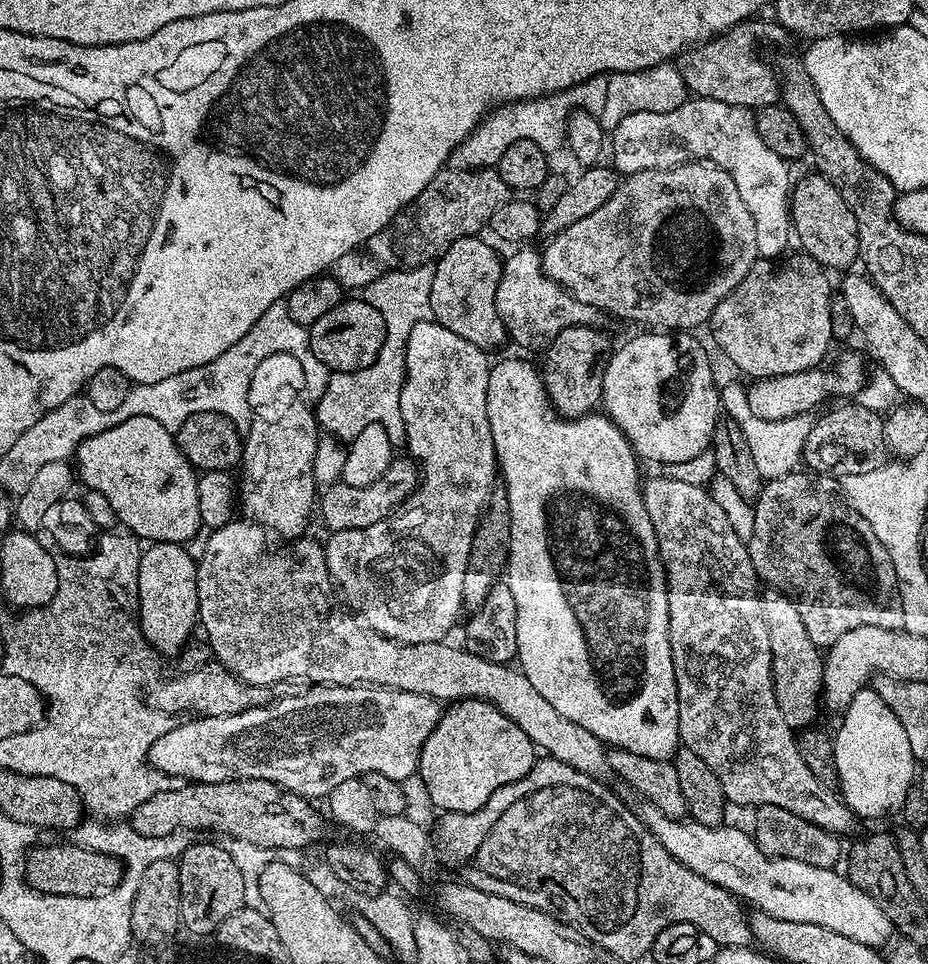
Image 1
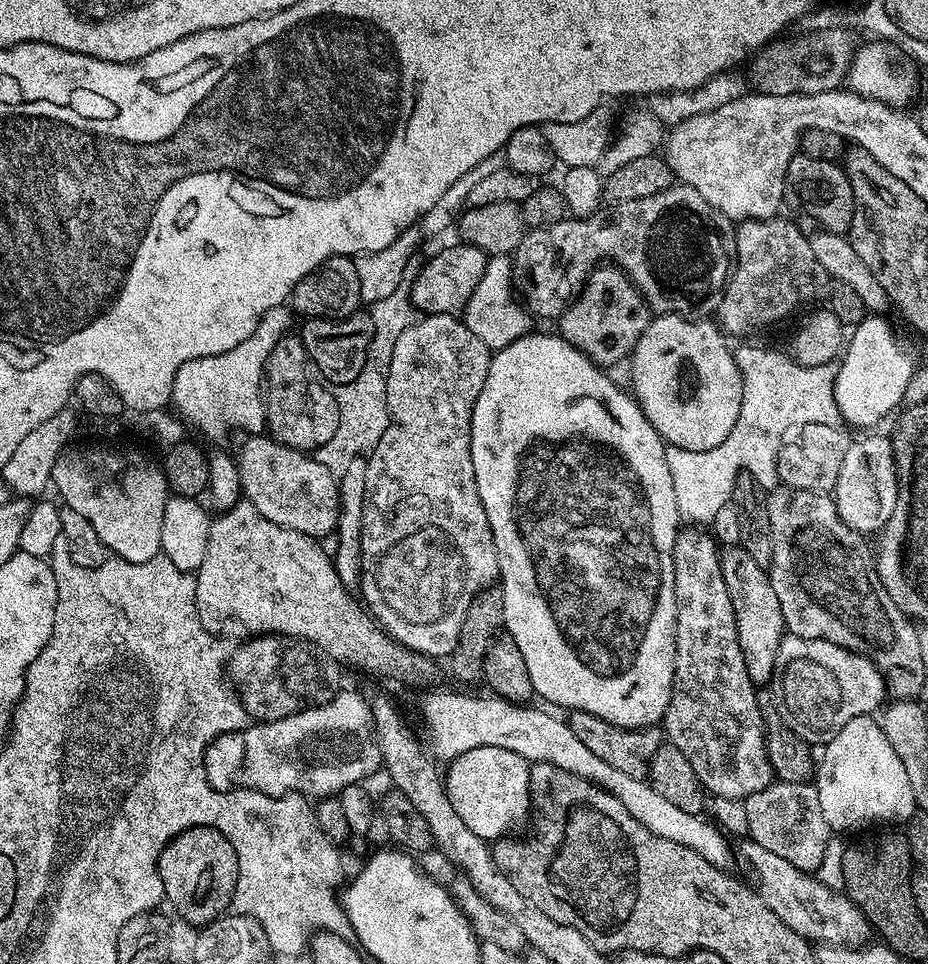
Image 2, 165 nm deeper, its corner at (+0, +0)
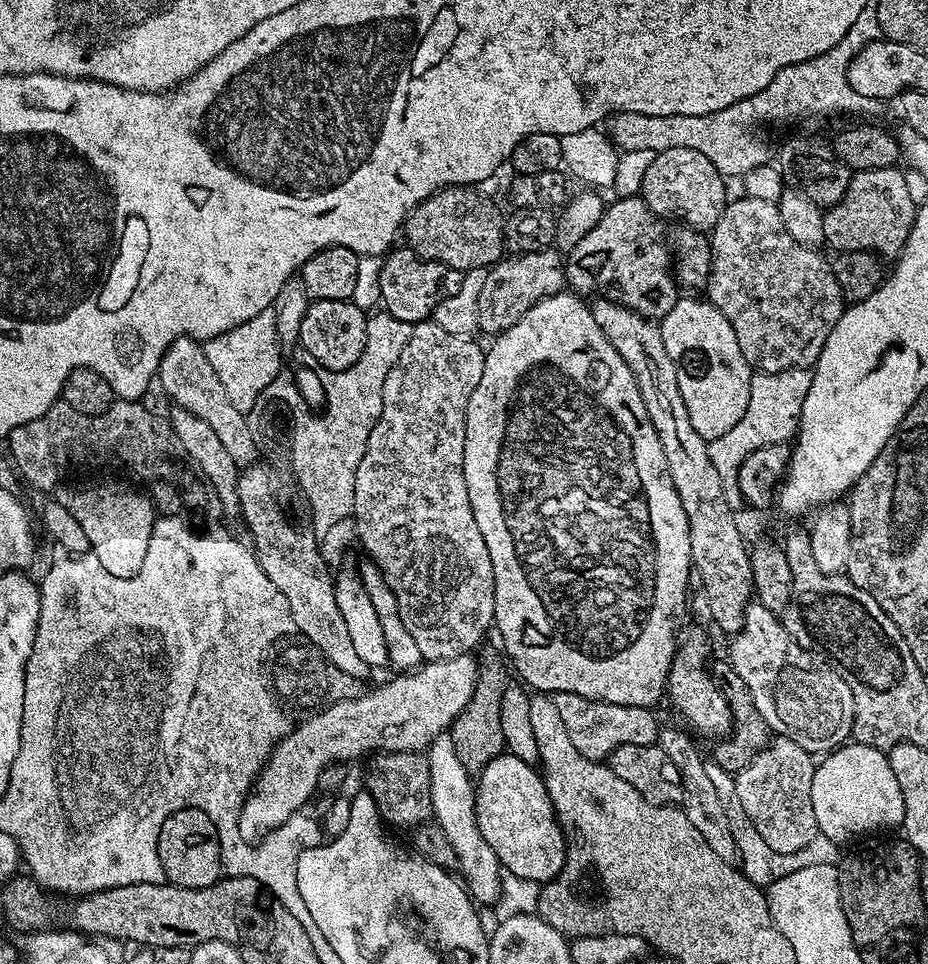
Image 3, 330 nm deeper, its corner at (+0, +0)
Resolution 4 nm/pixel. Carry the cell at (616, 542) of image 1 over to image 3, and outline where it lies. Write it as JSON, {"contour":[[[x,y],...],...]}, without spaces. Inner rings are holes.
{"contour":[[[561,290],[539,300],[526,310],[526,314],[522,314],[522,318],[518,318],[518,322],[514,322],[514,326],[510,326],[510,330],[499,333],[493,340],[496,341],[492,349],[489,347],[484,354],[482,379],[468,399],[464,473],[474,522],[478,522],[478,530],[482,530],[482,538],[486,542],[486,550],[490,550],[490,562],[494,566],[494,628],[504,639],[503,651],[515,675],[517,672],[521,676],[519,679],[537,693],[569,692],[582,694],[582,698],[614,702],[618,706],[652,708],[666,692],[668,671],[678,647],[676,627],[688,600],[688,575],[691,577],[694,569],[686,510],[682,510],[678,490],[674,490],[662,442],[658,442],[658,434],[650,422],[650,414],[646,414],[642,394],[638,394],[638,382],[634,382],[630,366],[622,362],[622,354],[610,346],[610,338],[606,338],[602,326],[594,322],[591,307],[571,290]]]}

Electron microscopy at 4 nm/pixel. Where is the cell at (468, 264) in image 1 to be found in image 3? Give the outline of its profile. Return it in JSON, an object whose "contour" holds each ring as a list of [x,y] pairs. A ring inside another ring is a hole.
{"contour":[[[396,246],[383,257],[380,265],[380,304],[383,311],[413,326],[429,319],[432,311],[458,286],[462,286],[463,272],[454,270],[437,260],[424,260],[407,246]]]}

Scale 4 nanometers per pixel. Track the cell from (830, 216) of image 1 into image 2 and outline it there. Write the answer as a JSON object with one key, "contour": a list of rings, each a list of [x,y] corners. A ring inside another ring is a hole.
{"contour":[[[803,154],[793,156],[786,182],[784,183],[784,204],[794,211],[809,216],[814,223],[826,232],[847,233],[852,224],[852,215],[856,213],[854,194],[850,190],[848,176],[839,163],[831,160],[819,160]]]}

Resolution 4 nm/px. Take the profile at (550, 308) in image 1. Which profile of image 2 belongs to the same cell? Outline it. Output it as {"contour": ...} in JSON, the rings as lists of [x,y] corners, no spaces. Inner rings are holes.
{"contour":[[[511,255],[488,256],[488,264],[482,278],[478,280],[478,286],[474,286],[474,294],[470,294],[463,306],[462,319],[470,334],[475,334],[490,350],[510,346],[510,342],[533,331],[534,317],[514,291]]]}

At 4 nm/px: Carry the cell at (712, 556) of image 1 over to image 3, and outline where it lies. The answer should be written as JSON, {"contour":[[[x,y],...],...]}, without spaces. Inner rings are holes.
{"contour":[[[694,629],[685,640],[683,637],[679,641],[676,656],[672,659],[672,665],[668,671],[666,696],[667,699],[672,699],[673,706],[680,711],[681,718],[685,720],[683,723],[697,737],[716,736],[712,738],[723,738],[731,732],[730,706],[726,702],[724,693],[720,691],[720,685],[716,683],[713,673],[710,671],[710,664],[708,668],[708,644],[704,641],[702,629]]]}

